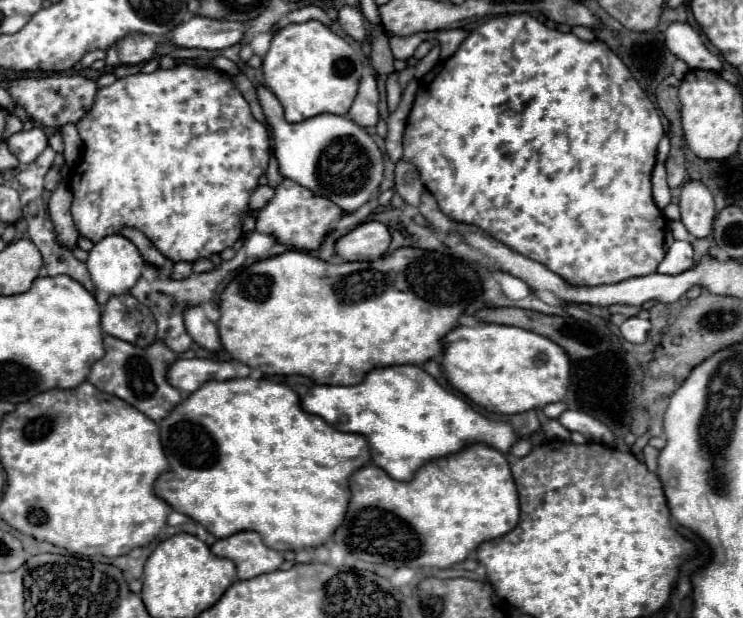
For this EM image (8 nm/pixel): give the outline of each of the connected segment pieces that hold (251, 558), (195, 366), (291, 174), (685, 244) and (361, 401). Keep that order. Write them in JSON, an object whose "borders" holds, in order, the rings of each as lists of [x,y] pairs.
{"borders":[[[[241,531],[225,539],[217,539],[211,545],[211,553],[227,557],[237,565],[239,579],[253,579],[263,573],[277,571],[283,563],[283,553],[267,547],[259,533]]],[[[175,359],[167,369],[167,383],[175,389],[183,391],[185,395],[197,391],[205,381],[227,381],[235,377],[233,361],[219,361],[219,359]]],[[[257,87],[257,95],[269,119],[275,157],[285,179],[307,187],[313,195],[331,199],[347,213],[369,201],[383,179],[383,155],[363,127],[347,117],[331,113],[323,113],[301,123],[289,123],[283,117],[283,105],[267,87]]],[[[675,241],[665,259],[659,263],[657,267],[657,273],[665,273],[665,275],[679,275],[687,269],[691,269],[695,265],[695,259],[693,259],[693,247],[689,241]]],[[[395,365],[373,369],[365,375],[359,385],[313,385],[309,393],[301,401],[303,409],[311,415],[325,419],[337,431],[361,433],[367,437],[371,447],[371,459],[377,467],[385,469],[397,481],[411,481],[415,471],[429,463],[431,459],[443,459],[447,455],[455,455],[463,451],[467,445],[485,443],[501,453],[509,453],[509,449],[519,441],[513,427],[507,421],[493,421],[477,413],[463,397],[441,387],[423,367],[419,365]]]]}

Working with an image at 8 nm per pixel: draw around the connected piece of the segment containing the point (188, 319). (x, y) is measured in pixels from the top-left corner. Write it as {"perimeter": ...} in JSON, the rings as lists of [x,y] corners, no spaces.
{"perimeter":[[[199,305],[185,311],[185,327],[187,327],[191,339],[195,343],[199,343],[203,349],[207,349],[211,353],[219,353],[221,351],[217,325],[211,323],[205,317],[205,313],[203,313],[203,309]]]}

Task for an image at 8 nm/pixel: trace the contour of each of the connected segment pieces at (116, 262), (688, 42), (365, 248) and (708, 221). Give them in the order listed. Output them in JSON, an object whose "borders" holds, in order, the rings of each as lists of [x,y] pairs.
{"borders":[[[[109,235],[109,237],[101,239],[99,243],[93,245],[93,249],[89,251],[89,259],[87,259],[87,269],[89,269],[91,281],[95,285],[95,299],[101,305],[105,305],[111,295],[127,293],[137,283],[137,279],[141,277],[143,267],[145,267],[145,261],[139,255],[139,249],[127,237]]],[[[671,23],[669,27],[667,27],[667,35],[665,35],[665,45],[667,45],[667,49],[675,55],[675,57],[679,57],[679,59],[683,59],[691,69],[707,69],[707,71],[721,71],[721,59],[717,57],[717,55],[713,55],[707,47],[705,47],[705,43],[701,41],[701,35],[689,25],[689,23]]],[[[367,221],[335,243],[335,255],[343,261],[375,261],[385,255],[391,235],[383,223]]],[[[689,181],[687,185],[683,185],[679,209],[685,229],[695,239],[703,239],[711,235],[713,219],[715,219],[715,203],[711,191],[703,183]]]]}

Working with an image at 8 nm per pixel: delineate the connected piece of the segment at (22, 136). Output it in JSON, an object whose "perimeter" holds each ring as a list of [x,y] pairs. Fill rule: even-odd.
{"perimeter":[[[33,127],[31,131],[21,131],[21,133],[11,135],[7,145],[9,145],[9,151],[19,159],[21,165],[29,165],[47,147],[47,133],[41,127]]]}

